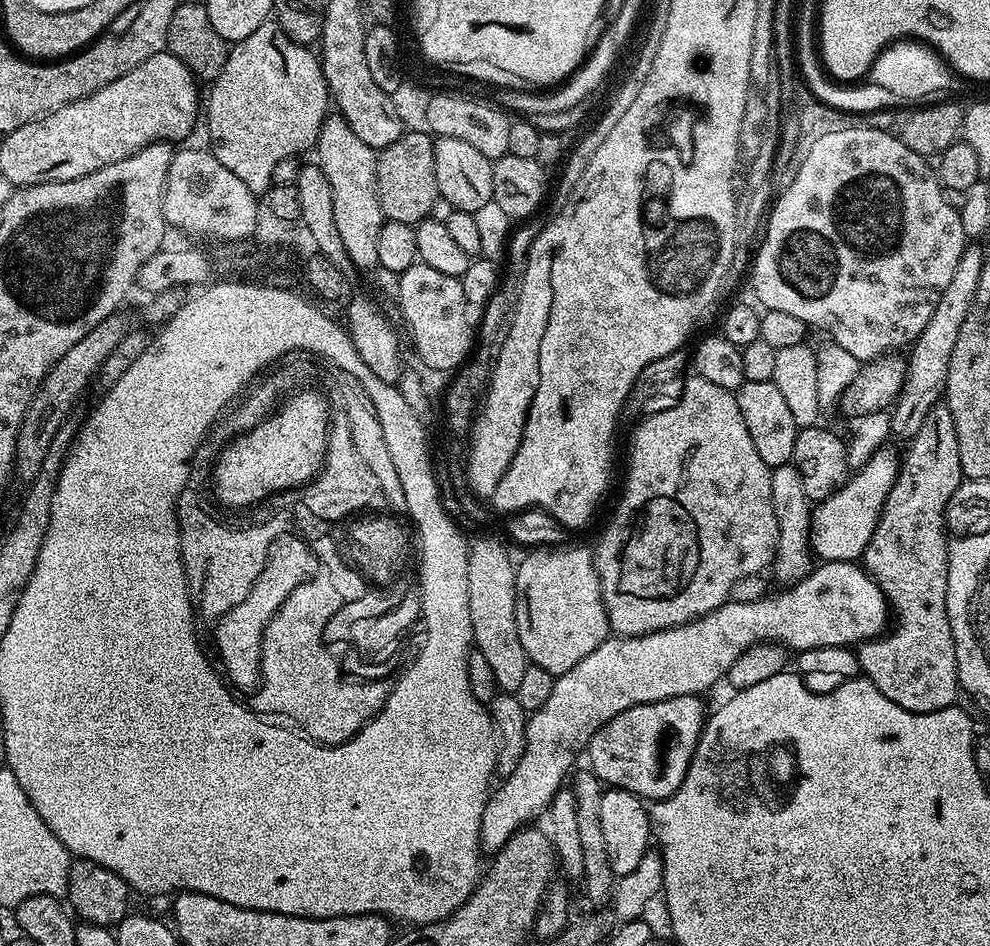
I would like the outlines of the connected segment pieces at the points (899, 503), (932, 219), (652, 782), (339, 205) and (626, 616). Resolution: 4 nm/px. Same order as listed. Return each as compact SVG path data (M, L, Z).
M941 402L932 407L930 414L926 414L926 418L922 418L922 426L918 430L918 434L914 434L911 440L907 441L905 448L908 449L905 450L904 456L902 452L900 472L896 475L894 486L886 498L884 508L881 510L878 522L874 526L874 534L870 538L870 542L866 546L862 557L864 571L868 573L870 579L880 587L882 594L888 599L888 607L891 615L894 617L894 623L887 631L877 636L875 640L863 641L855 649L855 654L860 663L861 673L874 686L878 686L878 690L882 690L882 694L886 694L886 698L890 698L890 702L898 702L898 706L902 706L908 712L933 712L934 710L953 707L957 703L956 692L958 693L958 689L960 688L960 679L958 678L958 670L956 669L954 634L950 630L950 618L946 614L946 582L948 581L950 536L946 531L944 515L950 506L950 498L954 498L954 490L958 490L961 480L965 479L965 474L962 470L962 458L958 450L958 430L954 430L954 414L950 414L947 403Z
M875 126L867 128L851 128L850 130L837 131L834 134L823 135L818 142L815 143L810 149L810 154L806 155L806 160L802 163L801 169L798 170L797 178L794 182L790 182L790 186L786 186L779 193L780 196L776 200L776 205L772 208L772 213L767 213L766 227L763 229L764 241L760 244L760 253L756 256L756 265L752 268L752 288L756 291L758 299L764 303L763 307L767 310L782 310L782 314L794 314L794 318L802 318L802 322L807 324L809 329L816 330L821 328L824 332L829 332L831 339L840 347L841 352L849 352L854 354L854 358L858 362L871 362L879 360L882 356L887 356L893 350L900 350L896 348L907 349L913 340L918 338L918 334L922 334L922 330L926 326L926 322L930 322L930 314L934 314L934 306L938 306L938 298L942 298L942 290L946 290L946 286L950 282L950 277L954 274L954 269L958 266L958 262L962 258L964 249L966 247L966 237L962 230L962 218L958 211L957 205L952 205L947 200L949 197L946 195L945 189L942 187L937 173L934 171L925 157L920 156L914 150L910 150L910 146L902 146L902 142L898 142L898 138L894 138L890 134L886 134L883 130Z
M699 695L675 696L649 704L630 706L630 710L622 710L606 726L602 726L594 734L594 738L588 743L586 760L590 763L590 770L605 785L613 788L621 788L627 792L633 792L635 796L651 802L655 800L667 800L682 786L682 782L688 777L688 767L692 765L692 755L696 753L696 747L700 741L700 735L704 732L706 723L706 711Z
M329 114L322 122L322 130L314 145L314 160L322 174L330 182L330 194L334 198L334 226L338 226L338 238L346 250L349 261L360 268L373 268L378 265L378 233L382 231L385 218L378 202L376 185L377 153L339 114Z
M695 374L689 375L683 384L684 389L681 390L676 404L646 417L633 430L632 441L628 444L628 477L624 480L624 493L620 496L620 505L617 506L612 521L605 526L604 533L600 536L600 545L595 545L594 548L600 593L608 615L608 627L618 636L645 636L658 630L682 626L686 622L697 620L699 616L710 614L716 608L728 603L733 595L732 587L739 580L758 575L767 564L769 567L776 559L778 518L774 514L770 494L772 469L766 466L766 462L762 462L754 441L750 439L750 430L746 430L742 410L738 410L735 392L722 390L722 386L716 385L715 382L706 382L706 378Z

